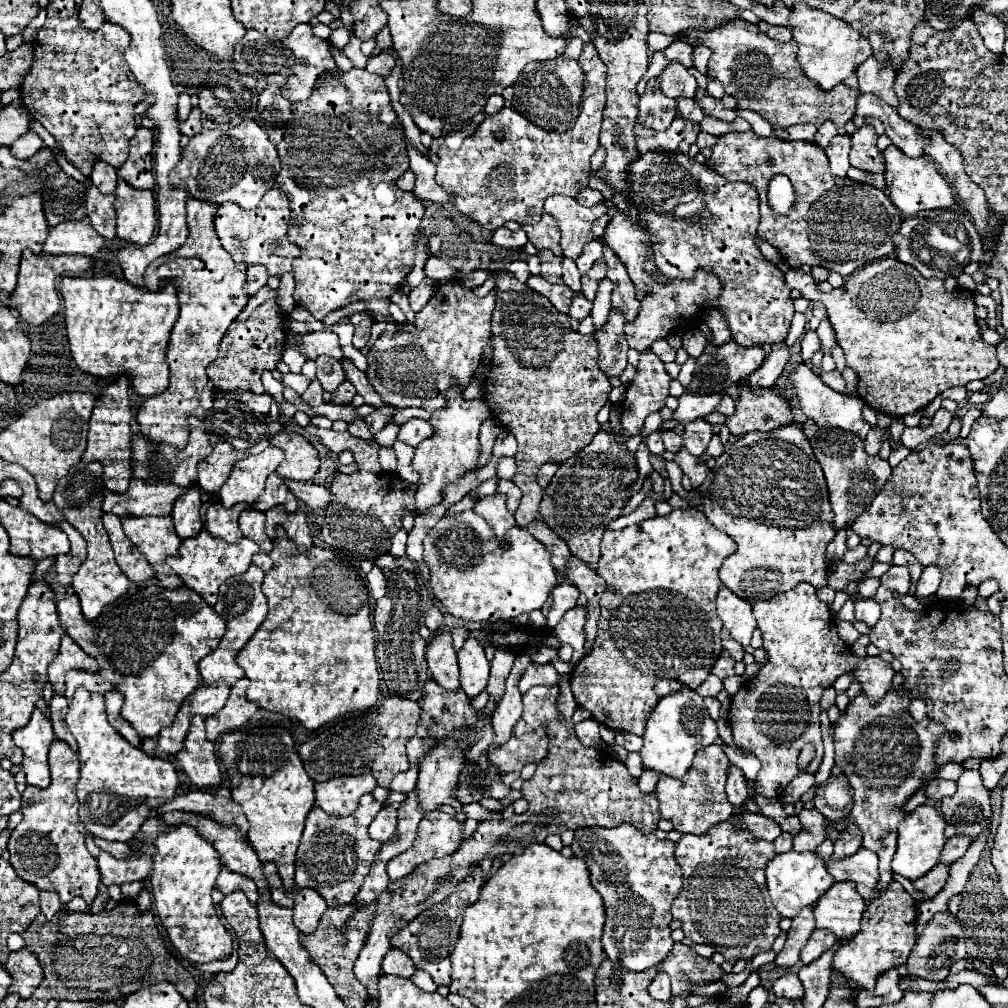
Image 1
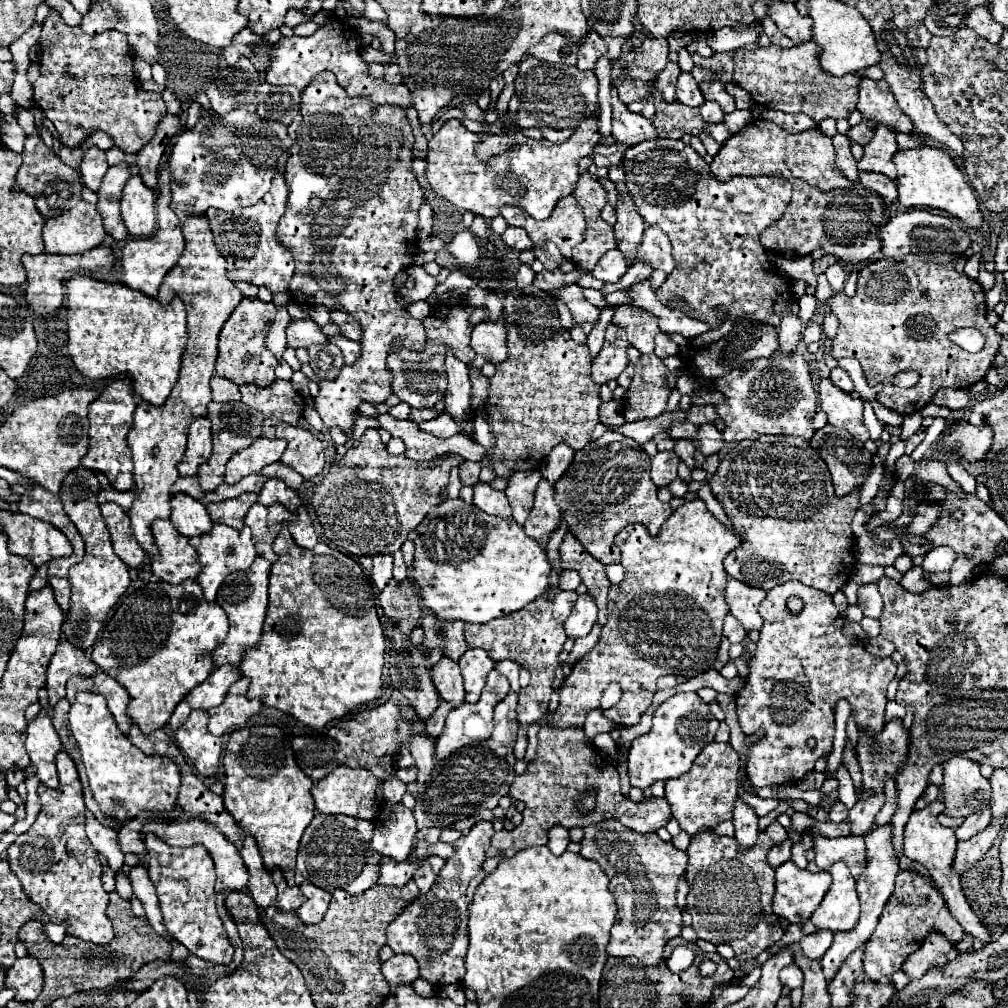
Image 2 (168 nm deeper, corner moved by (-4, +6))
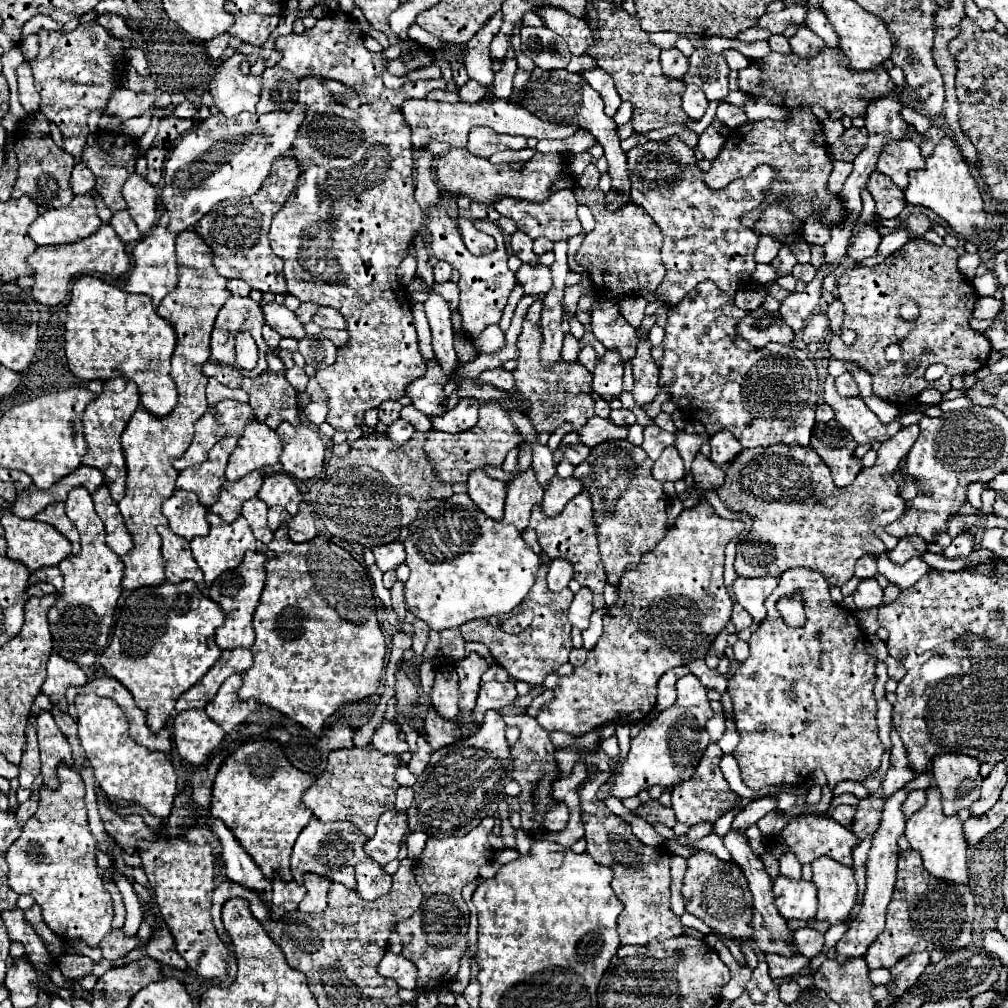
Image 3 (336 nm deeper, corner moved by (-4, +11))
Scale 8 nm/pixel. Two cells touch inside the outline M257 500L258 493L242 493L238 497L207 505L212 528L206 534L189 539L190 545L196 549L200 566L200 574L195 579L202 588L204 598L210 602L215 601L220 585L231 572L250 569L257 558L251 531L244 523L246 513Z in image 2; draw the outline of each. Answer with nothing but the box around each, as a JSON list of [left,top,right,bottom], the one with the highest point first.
[[207,493,258,530],[189,523,257,602]]

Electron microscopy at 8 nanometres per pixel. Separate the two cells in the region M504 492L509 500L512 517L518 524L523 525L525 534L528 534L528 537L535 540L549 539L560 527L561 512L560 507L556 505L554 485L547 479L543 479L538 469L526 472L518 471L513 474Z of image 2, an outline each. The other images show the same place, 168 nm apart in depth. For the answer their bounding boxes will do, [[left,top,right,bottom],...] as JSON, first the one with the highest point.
[[504,471,543,525],[523,479,561,540]]

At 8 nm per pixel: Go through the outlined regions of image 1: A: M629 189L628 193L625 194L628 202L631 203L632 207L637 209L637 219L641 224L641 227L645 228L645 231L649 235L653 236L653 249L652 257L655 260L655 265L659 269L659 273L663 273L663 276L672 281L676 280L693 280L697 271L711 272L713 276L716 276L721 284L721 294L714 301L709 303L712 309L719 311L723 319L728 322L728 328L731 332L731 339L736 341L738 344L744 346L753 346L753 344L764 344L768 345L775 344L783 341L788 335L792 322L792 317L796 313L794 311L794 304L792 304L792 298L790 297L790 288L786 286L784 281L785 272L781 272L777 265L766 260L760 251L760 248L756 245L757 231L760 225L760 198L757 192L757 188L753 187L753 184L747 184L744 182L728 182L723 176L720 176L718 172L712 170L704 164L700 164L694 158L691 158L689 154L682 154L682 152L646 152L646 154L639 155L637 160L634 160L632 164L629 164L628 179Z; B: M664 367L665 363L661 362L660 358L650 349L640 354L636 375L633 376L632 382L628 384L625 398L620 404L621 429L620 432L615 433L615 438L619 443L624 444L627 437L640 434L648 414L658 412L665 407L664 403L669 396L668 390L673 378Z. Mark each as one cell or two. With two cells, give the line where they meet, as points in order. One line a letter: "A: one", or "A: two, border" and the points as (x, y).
A: one
B: one

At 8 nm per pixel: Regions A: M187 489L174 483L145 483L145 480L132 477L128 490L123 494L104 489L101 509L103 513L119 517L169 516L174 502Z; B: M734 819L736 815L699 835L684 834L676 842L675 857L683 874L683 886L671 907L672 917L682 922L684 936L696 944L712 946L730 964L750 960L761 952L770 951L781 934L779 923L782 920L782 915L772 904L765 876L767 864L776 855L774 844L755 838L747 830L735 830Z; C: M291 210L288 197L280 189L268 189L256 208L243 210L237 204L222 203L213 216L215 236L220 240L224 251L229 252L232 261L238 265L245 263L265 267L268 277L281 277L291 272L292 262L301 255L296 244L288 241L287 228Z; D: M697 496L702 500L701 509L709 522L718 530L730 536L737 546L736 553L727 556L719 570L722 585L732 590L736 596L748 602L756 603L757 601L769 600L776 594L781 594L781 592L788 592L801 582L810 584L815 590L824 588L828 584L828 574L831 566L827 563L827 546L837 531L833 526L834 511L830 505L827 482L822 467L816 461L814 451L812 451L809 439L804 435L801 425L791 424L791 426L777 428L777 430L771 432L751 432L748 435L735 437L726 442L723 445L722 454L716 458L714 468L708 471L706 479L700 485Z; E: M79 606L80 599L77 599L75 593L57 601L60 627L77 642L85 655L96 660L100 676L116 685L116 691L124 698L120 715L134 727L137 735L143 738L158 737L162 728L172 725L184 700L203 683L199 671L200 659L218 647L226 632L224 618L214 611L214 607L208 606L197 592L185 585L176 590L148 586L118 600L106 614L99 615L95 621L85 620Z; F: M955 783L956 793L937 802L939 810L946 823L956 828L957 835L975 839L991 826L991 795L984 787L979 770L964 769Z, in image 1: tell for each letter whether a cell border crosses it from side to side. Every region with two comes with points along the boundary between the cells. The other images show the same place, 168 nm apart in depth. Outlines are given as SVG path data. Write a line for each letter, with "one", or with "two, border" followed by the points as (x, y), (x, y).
A: one
B: one
C: one
D: one
E: one
F: one

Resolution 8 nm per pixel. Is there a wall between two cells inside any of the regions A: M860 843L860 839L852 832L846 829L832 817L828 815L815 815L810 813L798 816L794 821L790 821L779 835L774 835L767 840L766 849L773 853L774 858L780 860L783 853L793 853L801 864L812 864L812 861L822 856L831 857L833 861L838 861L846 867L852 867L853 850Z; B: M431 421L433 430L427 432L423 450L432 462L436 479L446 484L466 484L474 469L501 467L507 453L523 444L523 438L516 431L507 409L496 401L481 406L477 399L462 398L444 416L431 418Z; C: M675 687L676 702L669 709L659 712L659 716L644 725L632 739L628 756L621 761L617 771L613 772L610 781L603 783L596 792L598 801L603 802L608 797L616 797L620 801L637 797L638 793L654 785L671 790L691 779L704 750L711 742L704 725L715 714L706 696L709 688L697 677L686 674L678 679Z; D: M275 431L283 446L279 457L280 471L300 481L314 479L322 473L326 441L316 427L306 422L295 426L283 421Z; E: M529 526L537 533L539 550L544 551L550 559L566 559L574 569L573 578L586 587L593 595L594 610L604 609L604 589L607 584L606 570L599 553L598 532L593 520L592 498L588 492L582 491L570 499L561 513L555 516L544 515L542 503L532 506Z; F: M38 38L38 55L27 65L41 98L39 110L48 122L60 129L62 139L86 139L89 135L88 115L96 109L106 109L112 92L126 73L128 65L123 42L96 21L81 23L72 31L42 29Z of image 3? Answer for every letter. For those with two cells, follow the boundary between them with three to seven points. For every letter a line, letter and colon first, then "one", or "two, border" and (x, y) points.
A: one
B: two, border (481, 406), (478, 409), (477, 422), (468, 430), (455, 433), (433, 430)
C: one
D: one
E: one
F: one

